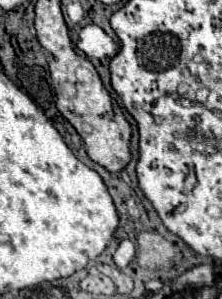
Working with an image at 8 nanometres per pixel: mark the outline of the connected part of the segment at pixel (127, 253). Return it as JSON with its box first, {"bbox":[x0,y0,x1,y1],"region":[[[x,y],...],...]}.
{"bbox":[113,240,135,268],"region":[[[121,240],[117,252],[113,254],[113,260],[119,268],[125,268],[135,258],[135,244],[131,240]]]}

